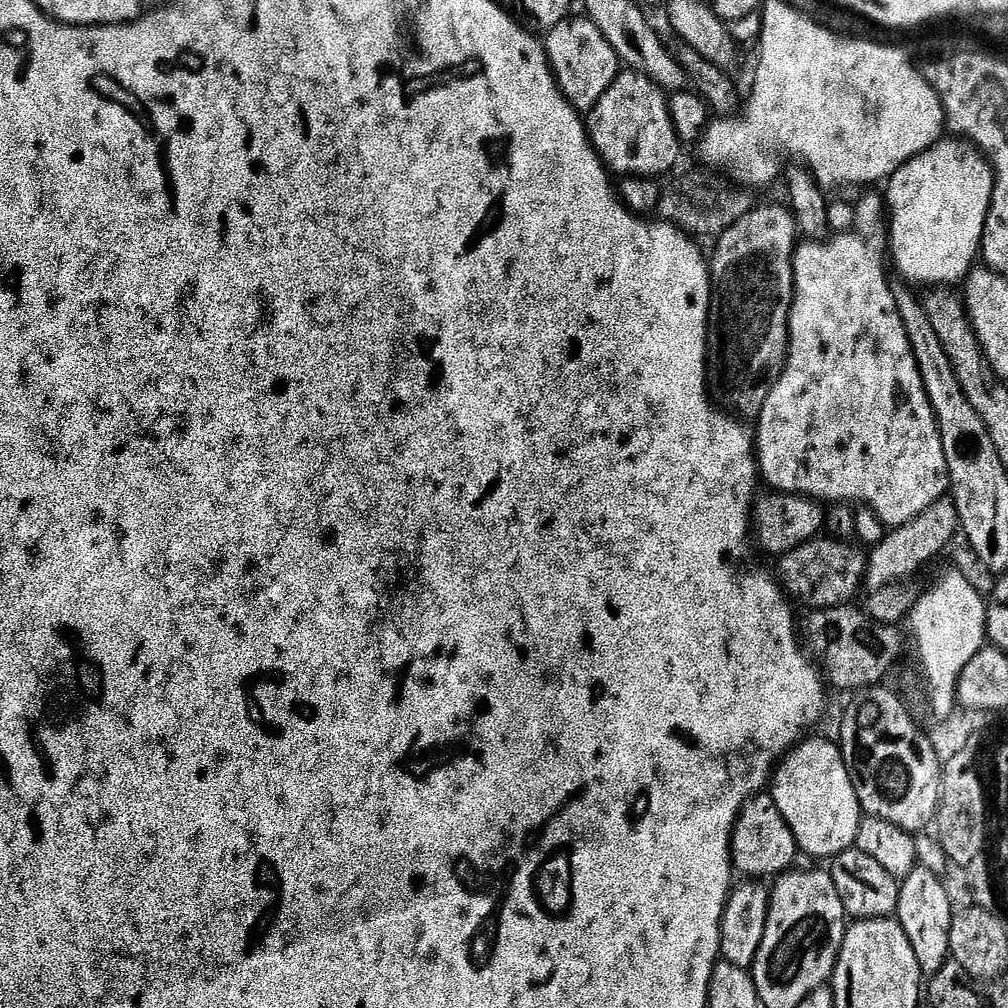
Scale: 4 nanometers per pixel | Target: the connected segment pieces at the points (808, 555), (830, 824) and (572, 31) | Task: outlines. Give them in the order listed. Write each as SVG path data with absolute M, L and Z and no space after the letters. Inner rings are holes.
M817 538L806 542L778 560L781 588L797 605L805 604L805 609L808 610L836 608L839 604L855 601L856 591L861 591L865 583L868 564L865 549L855 543L847 544L844 540L824 539Z
M825 738L808 739L801 739L795 748L789 748L783 760L775 765L770 794L794 834L797 849L803 855L805 852L824 860L820 862L828 862L848 848L856 847L862 809L839 743Z
M583 15L575 16L558 22L558 26L552 28L546 40L546 51L548 65L556 77L556 87L577 112L587 114L592 111L598 98L602 98L602 94L606 94L609 86L616 81L622 71L622 62L616 57L610 42L606 42L602 30L598 30L592 20Z

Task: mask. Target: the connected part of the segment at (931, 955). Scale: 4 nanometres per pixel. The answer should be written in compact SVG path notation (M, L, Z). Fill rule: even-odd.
M917 866L900 884L900 897L894 916L899 920L902 930L906 930L906 938L910 938L914 946L918 966L925 977L931 978L945 964L950 948L952 913L945 881L930 870Z

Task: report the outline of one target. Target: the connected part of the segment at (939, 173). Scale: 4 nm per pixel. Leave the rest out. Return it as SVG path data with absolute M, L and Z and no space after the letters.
M959 138L937 140L934 146L910 158L910 162L890 177L886 184L886 204L888 200L888 208L892 211L888 240L892 243L892 264L900 271L902 279L923 286L956 286L968 279L982 252L993 179L987 156L976 145Z

